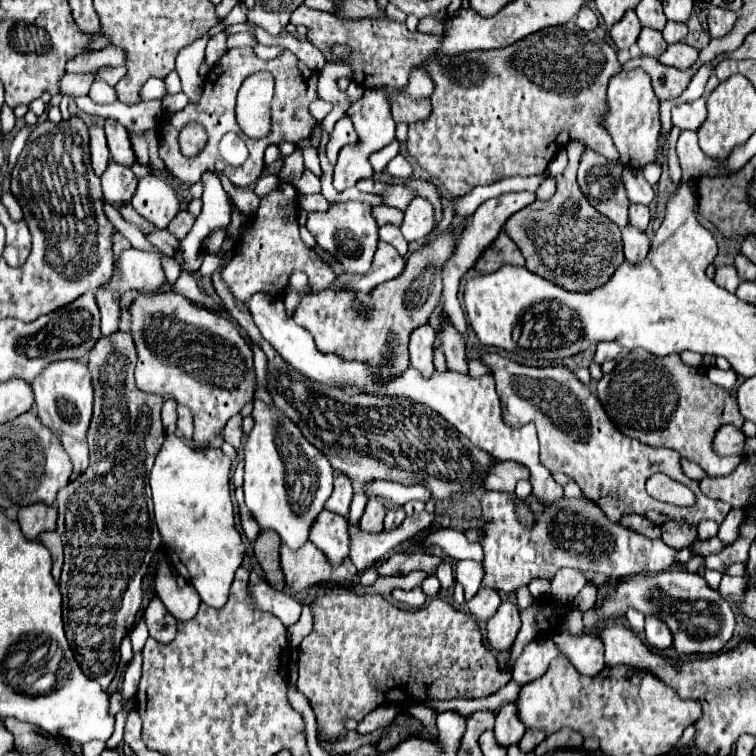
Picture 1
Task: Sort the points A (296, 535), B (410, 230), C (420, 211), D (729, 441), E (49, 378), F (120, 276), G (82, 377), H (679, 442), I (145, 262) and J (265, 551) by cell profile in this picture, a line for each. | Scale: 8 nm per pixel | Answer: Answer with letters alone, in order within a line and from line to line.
A
B C
D
E G
F I
H
J

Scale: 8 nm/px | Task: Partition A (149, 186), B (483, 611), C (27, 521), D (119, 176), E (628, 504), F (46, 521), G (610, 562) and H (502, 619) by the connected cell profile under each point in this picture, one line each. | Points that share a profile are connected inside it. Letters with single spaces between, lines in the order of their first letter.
A
B
C F
D
E
G
H

